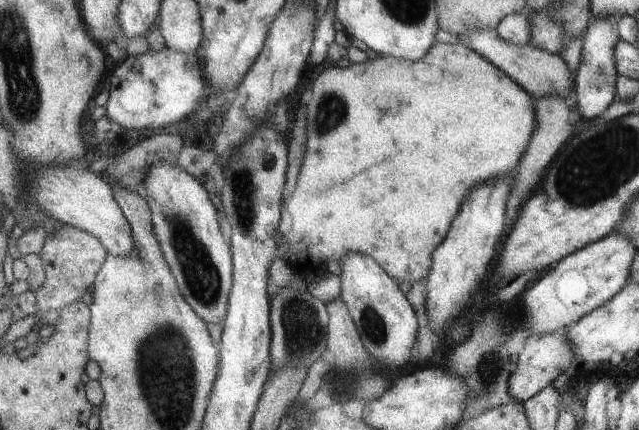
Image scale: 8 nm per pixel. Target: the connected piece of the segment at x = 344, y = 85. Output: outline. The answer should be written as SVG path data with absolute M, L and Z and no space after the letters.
M460 41L454 44L434 43L434 47L420 61L380 56L361 64L350 64L346 68L336 66L322 71L313 83L311 99L306 107L306 133L309 144L306 159L294 193L282 203L282 221L278 227L280 236L284 237L284 243L278 244L280 257L295 273L294 281L287 286L298 291L308 291L311 286L310 275L320 275L324 278L327 272L326 263L337 261L340 264L348 253L362 253L372 257L398 283L412 284L425 280L432 271L432 255L444 243L453 221L460 215L466 195L476 185L510 176L525 157L534 132L537 131L537 111L536 106L533 110L533 99L516 80Z

